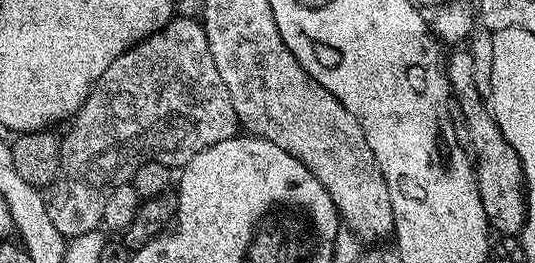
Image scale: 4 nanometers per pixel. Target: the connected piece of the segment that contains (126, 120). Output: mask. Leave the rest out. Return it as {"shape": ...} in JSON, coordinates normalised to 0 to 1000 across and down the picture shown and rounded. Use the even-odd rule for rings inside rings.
{"shape":[[[323,65],[293,125],[286,125],[279,144],[265,148],[252,179],[243,179],[189,293],[178,312],[178,335],[166,354],[163,380],[148,403],[136,449],[131,456],[133,487],[114,529],[114,597],[110,601],[110,665],[101,696],[95,700],[86,730],[88,791],[92,795],[92,829],[99,837],[99,856],[107,856],[120,901],[138,901],[151,886],[166,886],[179,875],[191,852],[193,798],[196,764],[204,764],[204,734],[226,703],[245,696],[260,635],[273,620],[297,616],[307,639],[325,643],[340,639],[342,624],[353,616],[376,567],[391,567],[391,551],[406,551],[406,536],[439,525],[449,494],[447,449],[443,430],[436,430],[436,369],[428,369],[428,338],[421,338],[421,308],[413,308],[413,278],[406,278],[406,232],[398,232],[398,202],[391,202],[391,141],[383,141],[383,110],[378,84],[364,65]]]}

